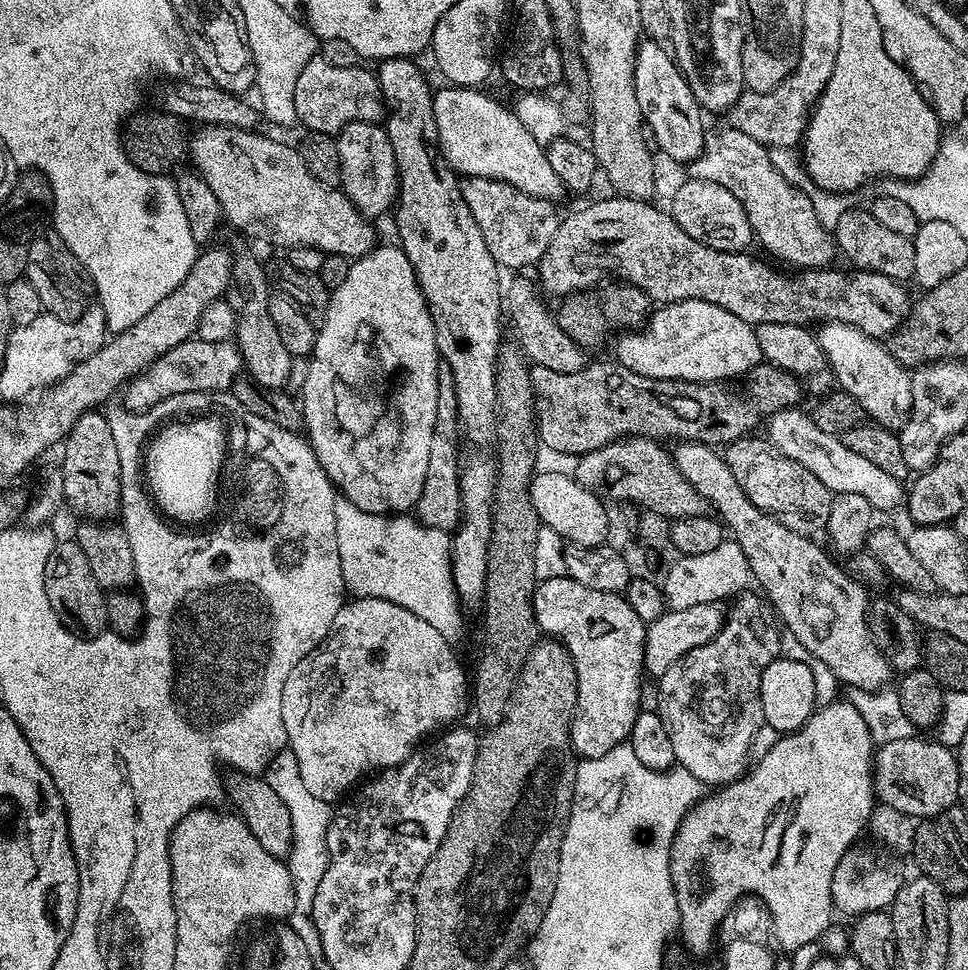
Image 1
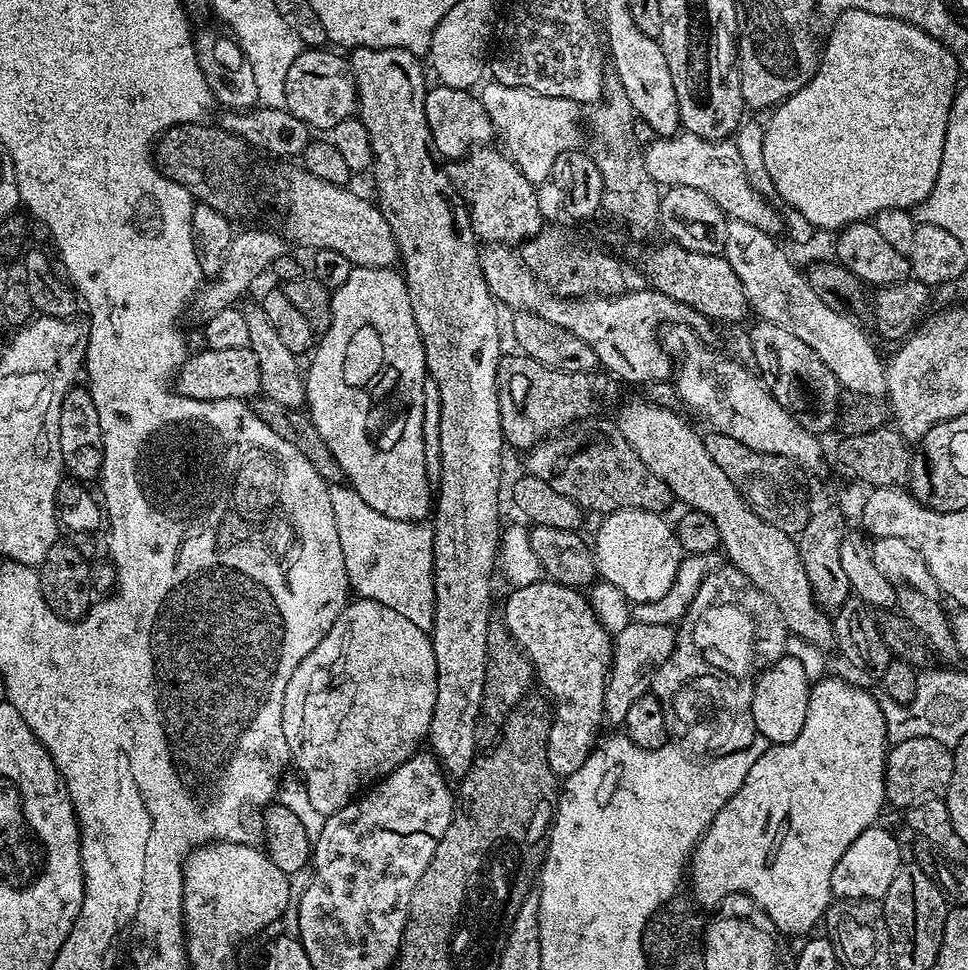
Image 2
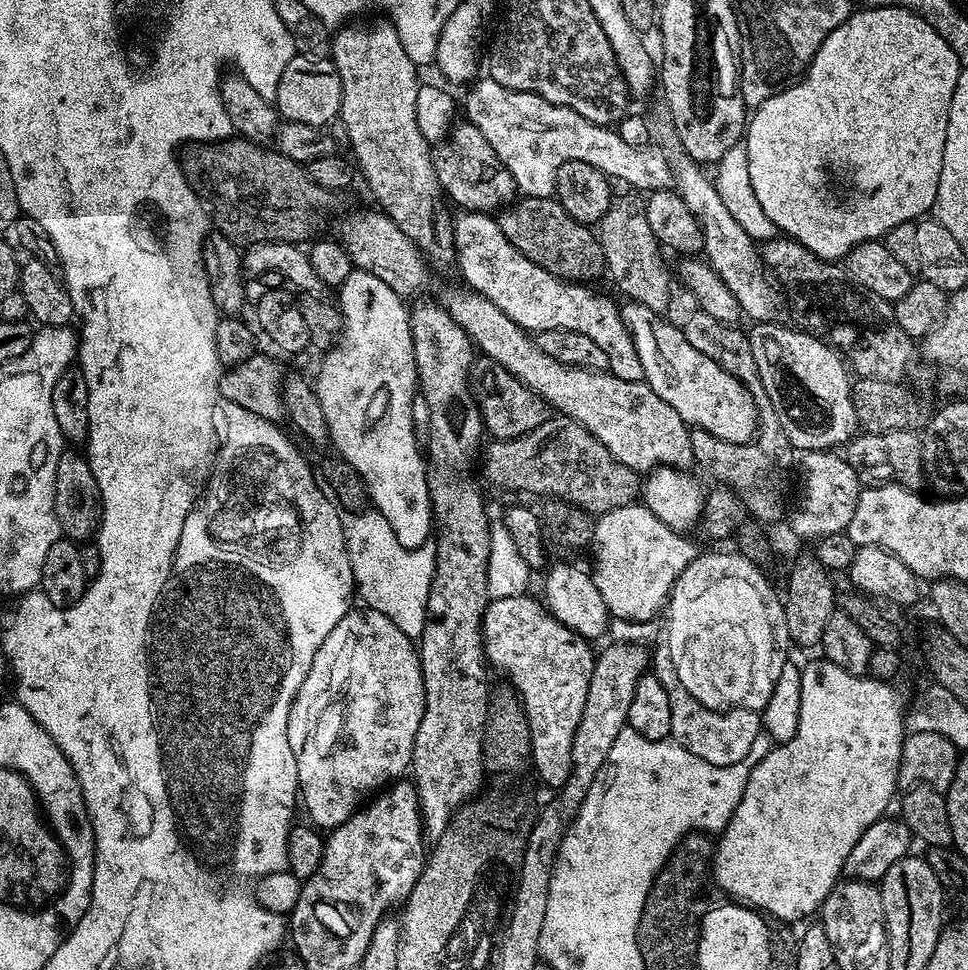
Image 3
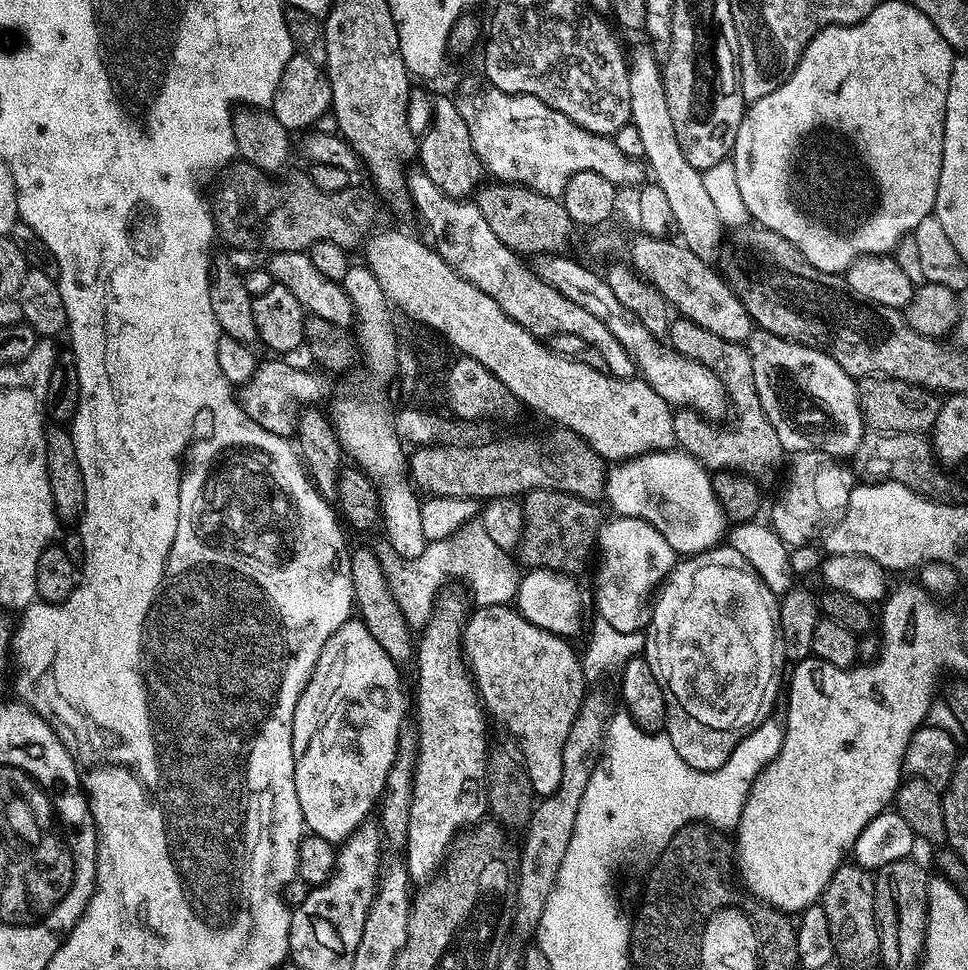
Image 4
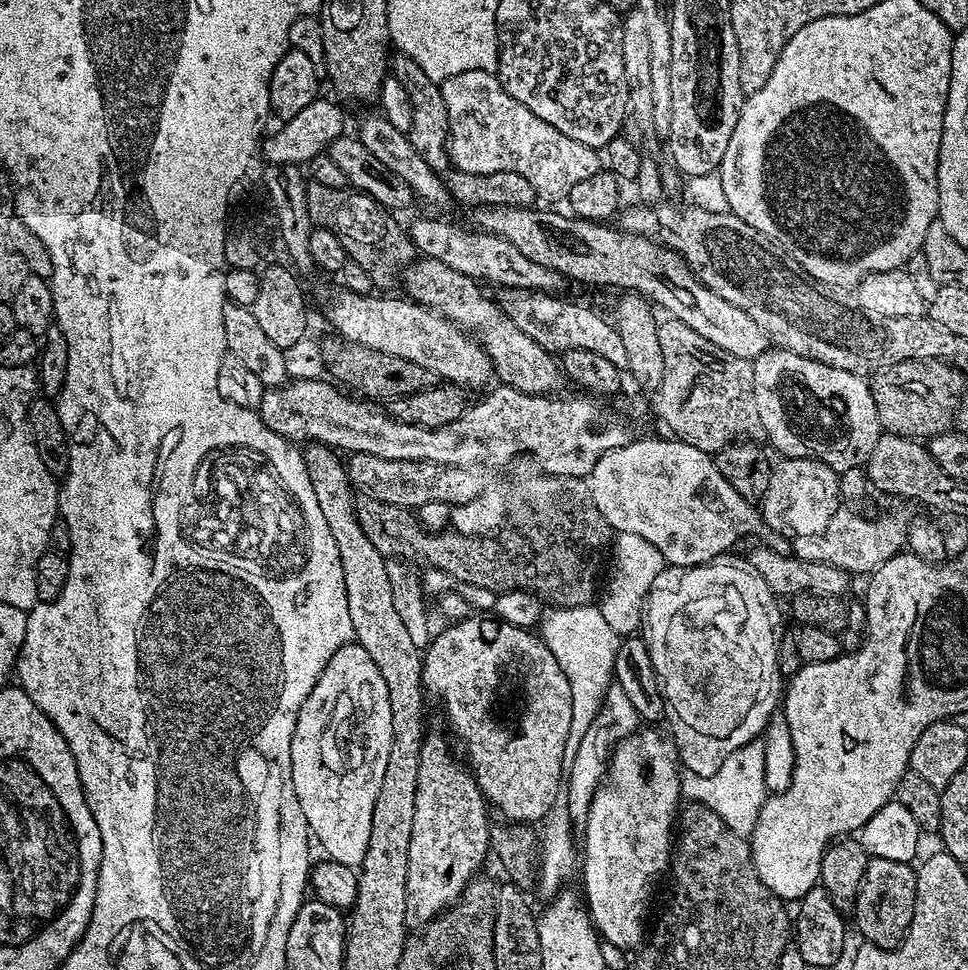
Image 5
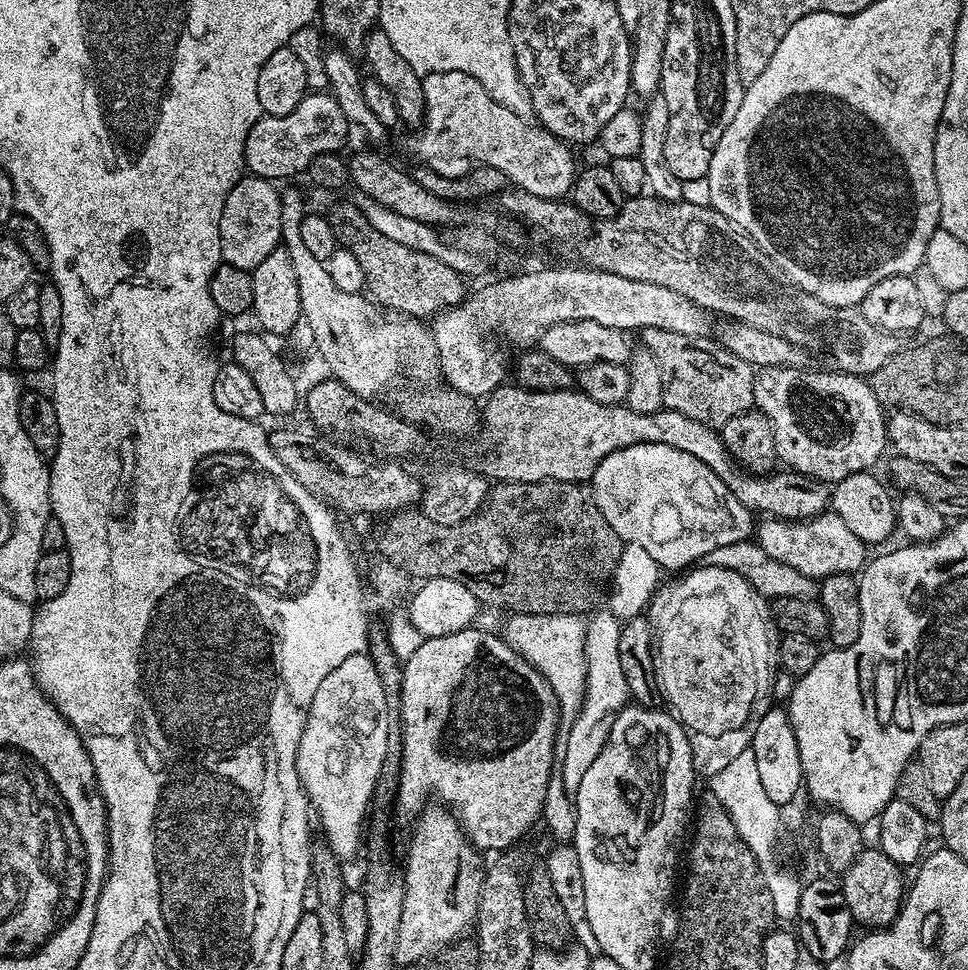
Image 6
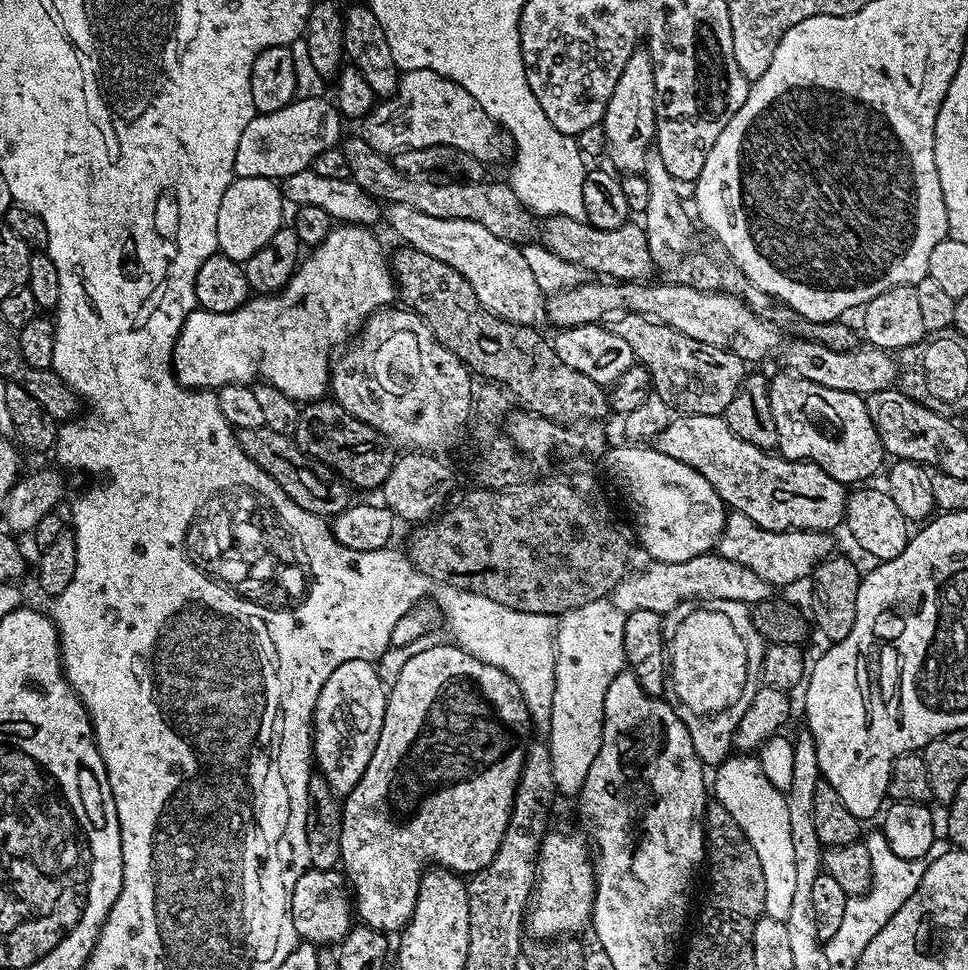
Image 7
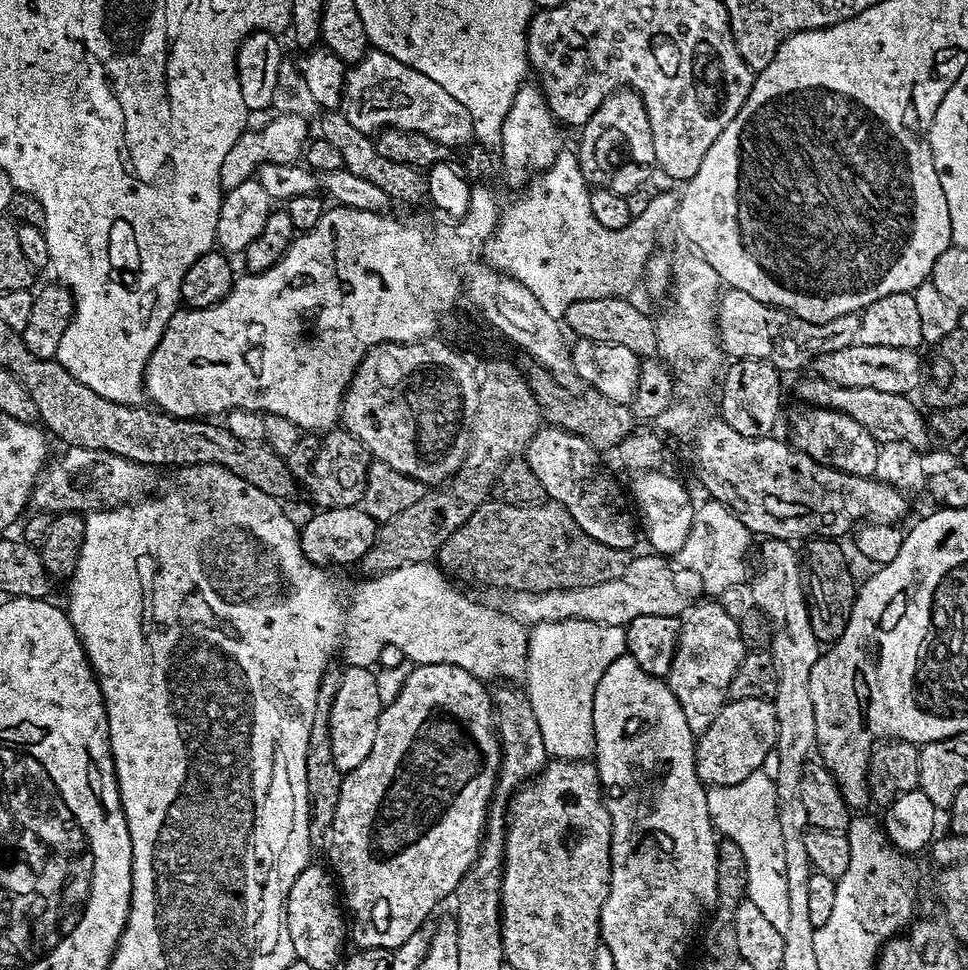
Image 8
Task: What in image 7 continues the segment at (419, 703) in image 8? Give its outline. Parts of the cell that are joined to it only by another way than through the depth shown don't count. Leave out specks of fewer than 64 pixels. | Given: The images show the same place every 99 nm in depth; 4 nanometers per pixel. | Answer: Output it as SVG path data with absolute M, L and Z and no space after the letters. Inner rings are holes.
M452 642L432 644L429 648L413 651L406 666L398 673L398 678L387 689L388 701L386 714L382 718L382 730L378 734L378 746L370 754L370 762L358 778L358 786L346 793L342 800L344 817L342 818L342 838L340 839L340 864L342 872L354 893L354 912L369 928L385 934L399 933L408 924L414 914L414 902L418 898L420 879L429 871L430 866L439 866L457 874L475 874L480 872L498 854L498 846L506 834L510 822L512 803L516 797L516 787L520 785L520 771L527 752L526 728L528 730L528 705L518 686L503 670L488 665L472 657L466 650Z

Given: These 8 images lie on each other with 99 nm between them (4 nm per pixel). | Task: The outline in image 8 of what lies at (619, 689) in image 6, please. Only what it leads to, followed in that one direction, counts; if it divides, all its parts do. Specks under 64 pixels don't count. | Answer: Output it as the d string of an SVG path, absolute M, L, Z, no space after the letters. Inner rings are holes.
M563 620L535 625L528 632L528 656L522 677L522 688L534 710L538 730L542 730L542 742L552 758L588 758L596 751L592 703L594 690L606 672L606 666L626 652L624 628L606 626L589 620Z

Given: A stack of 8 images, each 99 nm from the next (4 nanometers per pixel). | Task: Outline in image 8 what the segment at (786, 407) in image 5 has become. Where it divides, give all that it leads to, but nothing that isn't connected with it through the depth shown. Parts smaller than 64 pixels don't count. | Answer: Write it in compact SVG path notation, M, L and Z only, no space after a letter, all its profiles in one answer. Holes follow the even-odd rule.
M821 406L812 409L816 410L799 416L796 436L792 438L793 447L839 472L854 474L856 477L873 477L880 449L876 439L844 412Z

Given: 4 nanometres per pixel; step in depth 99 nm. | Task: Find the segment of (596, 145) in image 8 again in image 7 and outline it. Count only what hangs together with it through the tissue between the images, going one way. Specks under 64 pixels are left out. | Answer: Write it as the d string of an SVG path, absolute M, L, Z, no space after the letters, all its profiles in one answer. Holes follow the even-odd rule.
M648 50L634 51L627 58L614 92L604 105L603 128L611 167L620 174L643 173L647 152L654 148L656 139L654 70Z

